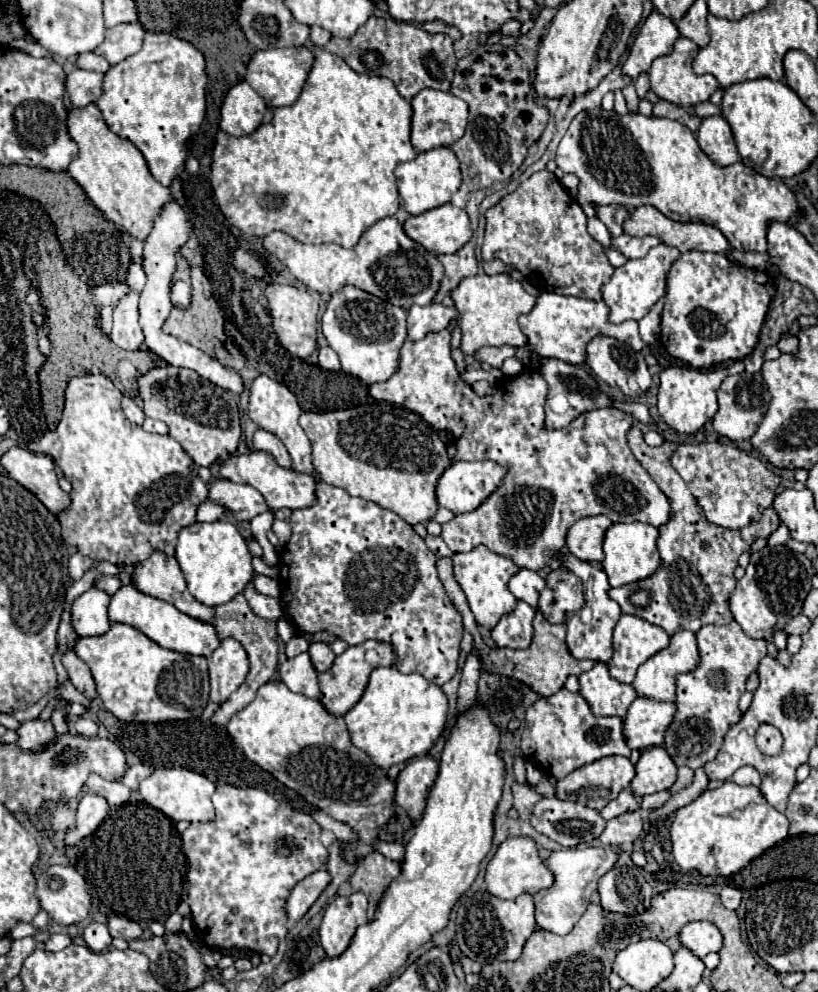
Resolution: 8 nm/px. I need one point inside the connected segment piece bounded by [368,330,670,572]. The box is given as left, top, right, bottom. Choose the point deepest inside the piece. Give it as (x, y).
(553, 477)

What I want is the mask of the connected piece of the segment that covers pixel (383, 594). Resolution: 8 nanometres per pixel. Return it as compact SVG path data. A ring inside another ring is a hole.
M318 482L318 502L310 508L294 510L290 516L292 538L280 554L280 600L288 620L302 632L326 630L350 646L366 640L394 646L394 668L402 674L418 672L428 682L442 686L458 668L460 640L464 636L462 616L452 606L436 572L436 556L428 550L414 528L392 510L350 496L342 488Z

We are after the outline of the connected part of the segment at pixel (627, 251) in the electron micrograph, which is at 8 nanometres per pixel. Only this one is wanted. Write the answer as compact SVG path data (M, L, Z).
M622 234L620 238L612 238L612 244L626 256L626 258L642 258L646 256L646 252L654 246L658 246L662 240L658 240L656 236L642 236L642 238L634 238L628 234Z

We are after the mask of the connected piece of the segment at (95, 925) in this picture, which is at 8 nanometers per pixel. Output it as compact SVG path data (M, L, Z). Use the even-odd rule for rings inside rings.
M90 922L86 928L84 928L84 934L82 934L84 942L94 950L94 952L102 952L106 950L110 944L112 944L112 936L108 932L108 926L106 924L100 924L100 922Z

